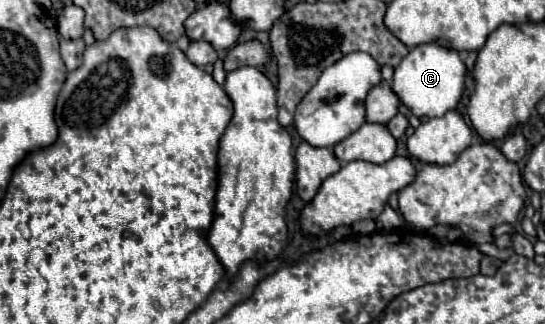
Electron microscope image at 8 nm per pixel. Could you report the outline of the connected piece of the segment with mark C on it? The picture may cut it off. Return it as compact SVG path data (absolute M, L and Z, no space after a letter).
M436 42L414 46L400 62L392 78L392 90L418 118L444 116L446 112L454 110L462 98L464 86L466 86L466 64L460 60L460 54Z

